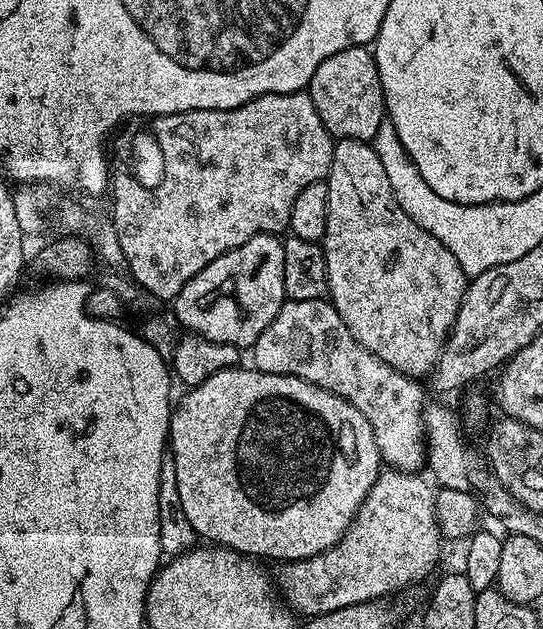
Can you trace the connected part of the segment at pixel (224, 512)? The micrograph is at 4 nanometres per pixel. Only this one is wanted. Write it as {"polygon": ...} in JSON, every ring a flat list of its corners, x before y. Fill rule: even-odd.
{"polygon":[[240,365,213,373,213,377,201,381,201,385,190,388,186,392,187,396,180,403,178,400,174,404,171,413,169,457,177,469,177,494,181,496,181,509,185,509,185,517,189,517,189,525,193,525,196,536,200,540,227,547,241,555,258,557,260,560,279,559,278,561,294,561,320,555,322,551,328,551,351,528,359,506,363,504,369,489,373,489,377,481,381,470,381,460,375,431,364,415,349,401,301,377,265,373,254,370,250,366,247,367]]}

